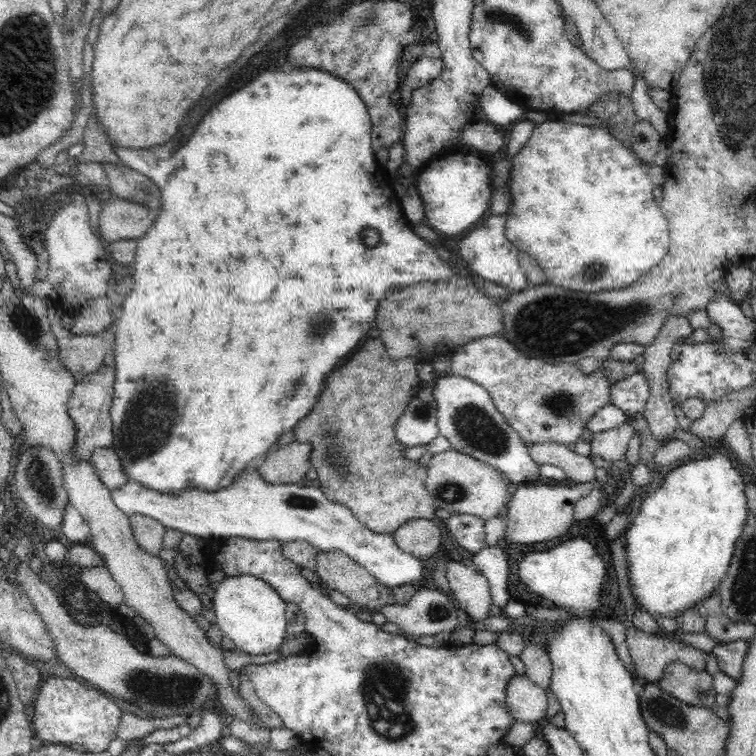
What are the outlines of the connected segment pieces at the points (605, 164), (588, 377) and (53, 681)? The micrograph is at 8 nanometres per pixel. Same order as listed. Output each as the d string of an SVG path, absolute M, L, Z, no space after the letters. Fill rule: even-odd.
M546 120L535 125L526 143L512 157L510 178L507 183L510 198L512 198L512 206L507 210L504 235L514 247L518 248L519 253L524 253L536 260L540 269L546 274L547 281L550 281L554 286L570 288L570 290L582 290L582 292L587 293L628 288L654 266L660 264L670 249L668 219L657 205L657 201L652 195L652 187L653 183L648 177L647 168L637 159L631 147L612 135L606 127L597 128L594 125L587 126L563 120Z
M502 334L486 336L471 340L461 347L456 347L451 356L448 370L453 376L462 376L476 382L490 395L496 412L501 414L502 420L517 432L524 444L536 445L546 441L565 445L580 442L584 432L588 430L588 422L596 412L611 402L611 383L609 374L604 366L594 370L591 374L584 374L577 364L550 364L535 358L530 358L514 347Z
M50 678L38 688L32 726L36 737L45 745L64 745L70 748L73 744L84 747L88 753L99 754L107 751L109 743L116 738L122 713L107 695L93 690L84 684L66 678Z

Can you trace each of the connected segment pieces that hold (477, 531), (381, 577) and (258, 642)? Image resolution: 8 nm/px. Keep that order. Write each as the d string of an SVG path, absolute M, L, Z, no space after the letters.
M453 514L448 518L448 530L450 530L458 546L464 550L476 554L485 546L485 521L466 514Z
M255 467L242 472L230 488L220 492L186 490L180 496L169 496L126 481L109 493L118 511L128 518L135 515L149 517L167 529L179 530L207 542L232 537L277 540L280 543L304 540L319 552L346 553L388 588L420 586L420 580L426 578L422 564L396 544L393 533L372 532L354 517L347 506L331 501L318 488L266 484Z
M228 576L214 586L212 604L216 623L226 638L234 642L236 651L250 656L264 656L278 652L288 639L285 601L265 582L253 576Z

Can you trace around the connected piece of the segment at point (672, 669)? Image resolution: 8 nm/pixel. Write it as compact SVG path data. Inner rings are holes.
M672 662L656 684L676 700L694 708L713 708L716 705L717 693L707 671L696 672L681 662Z

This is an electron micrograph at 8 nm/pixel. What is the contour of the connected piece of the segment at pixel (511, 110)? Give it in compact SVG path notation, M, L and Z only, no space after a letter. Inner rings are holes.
M492 84L484 89L479 101L482 118L490 121L490 123L494 123L494 125L500 124L500 126L504 126L504 124L512 124L525 111L520 105L507 97L505 93L501 93Z

